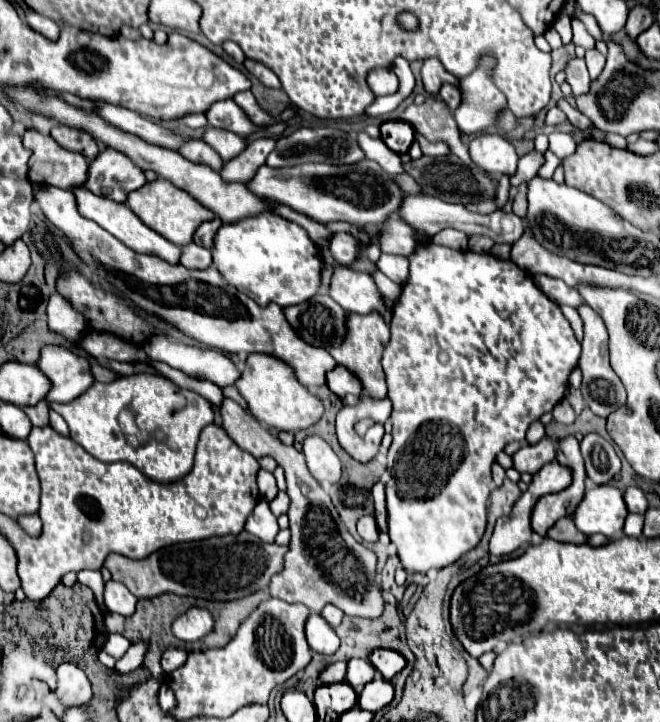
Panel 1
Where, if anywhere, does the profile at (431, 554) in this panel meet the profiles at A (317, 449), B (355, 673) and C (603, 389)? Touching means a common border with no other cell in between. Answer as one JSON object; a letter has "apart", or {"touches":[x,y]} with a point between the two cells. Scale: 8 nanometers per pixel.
{"A":"apart","B":"apart","C":{"touches":[580,354]}}

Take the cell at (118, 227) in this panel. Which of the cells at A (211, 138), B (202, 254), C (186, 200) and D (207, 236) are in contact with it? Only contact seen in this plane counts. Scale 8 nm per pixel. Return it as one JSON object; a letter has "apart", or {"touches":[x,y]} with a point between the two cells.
{"A":"apart","B":{"touches":[180,255]},"C":{"touches":[150,227]},"D":"apart"}

